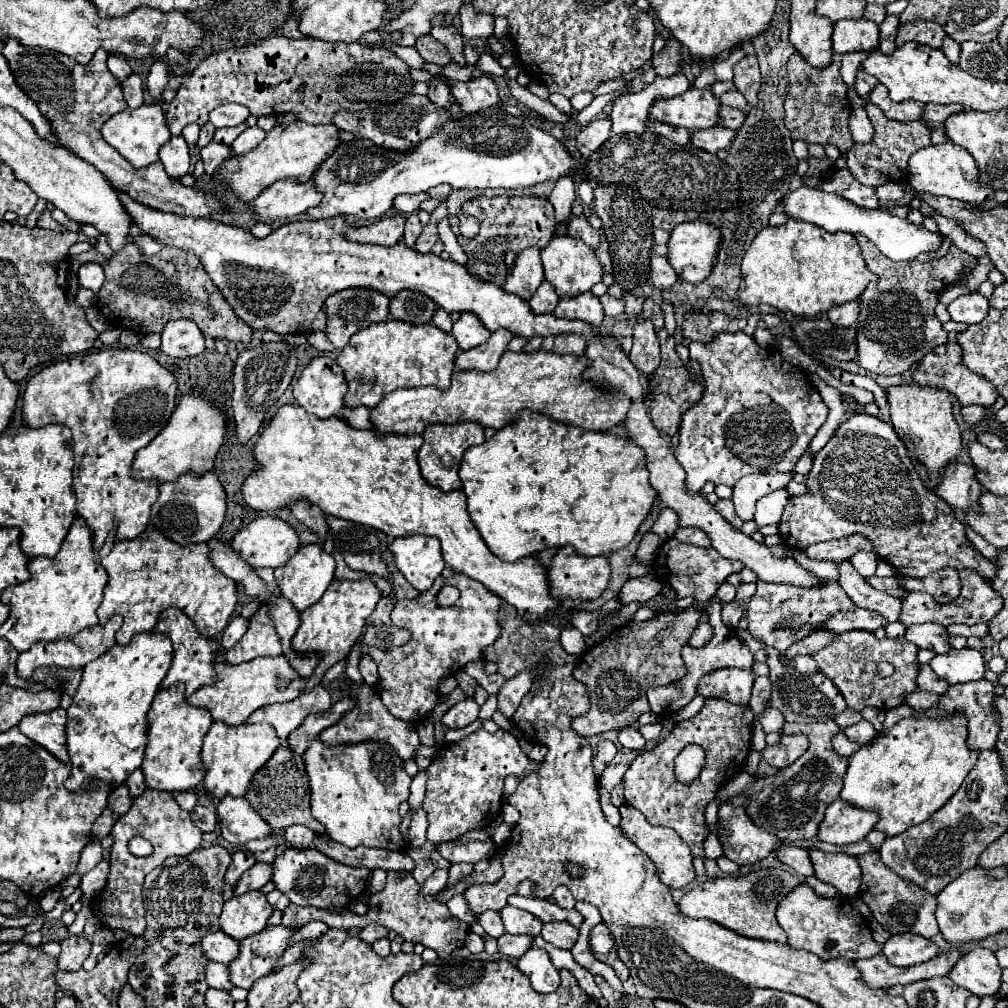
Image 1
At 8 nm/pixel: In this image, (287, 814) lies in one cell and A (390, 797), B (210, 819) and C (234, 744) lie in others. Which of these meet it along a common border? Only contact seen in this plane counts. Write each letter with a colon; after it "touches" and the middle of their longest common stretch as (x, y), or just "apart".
A: touches (309, 796)
B: apart
C: touches (260, 767)

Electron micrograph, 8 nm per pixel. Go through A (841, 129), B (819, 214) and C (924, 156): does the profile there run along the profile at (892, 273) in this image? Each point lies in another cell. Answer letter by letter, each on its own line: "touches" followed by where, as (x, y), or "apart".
A: apart
B: touches (882, 252)
C: apart

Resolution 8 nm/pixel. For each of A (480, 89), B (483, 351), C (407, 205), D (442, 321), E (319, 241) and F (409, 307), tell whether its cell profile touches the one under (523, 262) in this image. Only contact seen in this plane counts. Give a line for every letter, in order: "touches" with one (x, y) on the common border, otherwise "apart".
A: apart
B: apart
C: apart
D: apart
E: touches (514, 294)
F: apart

